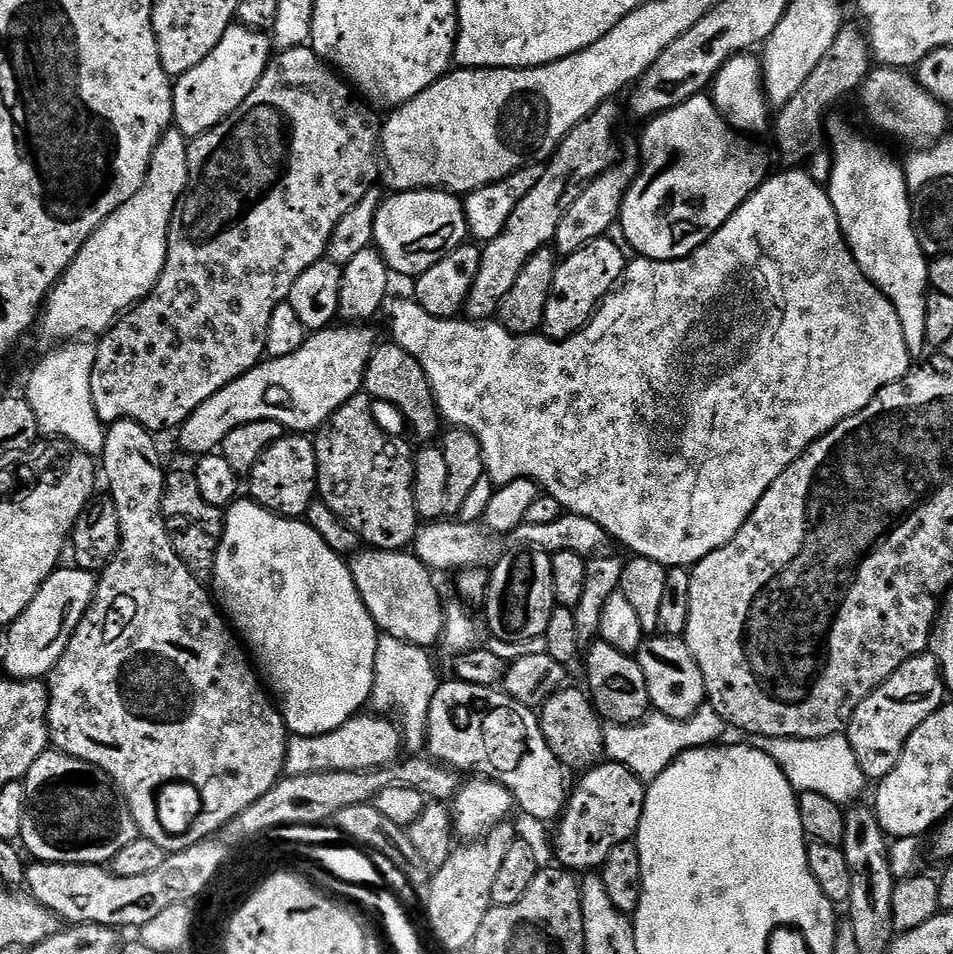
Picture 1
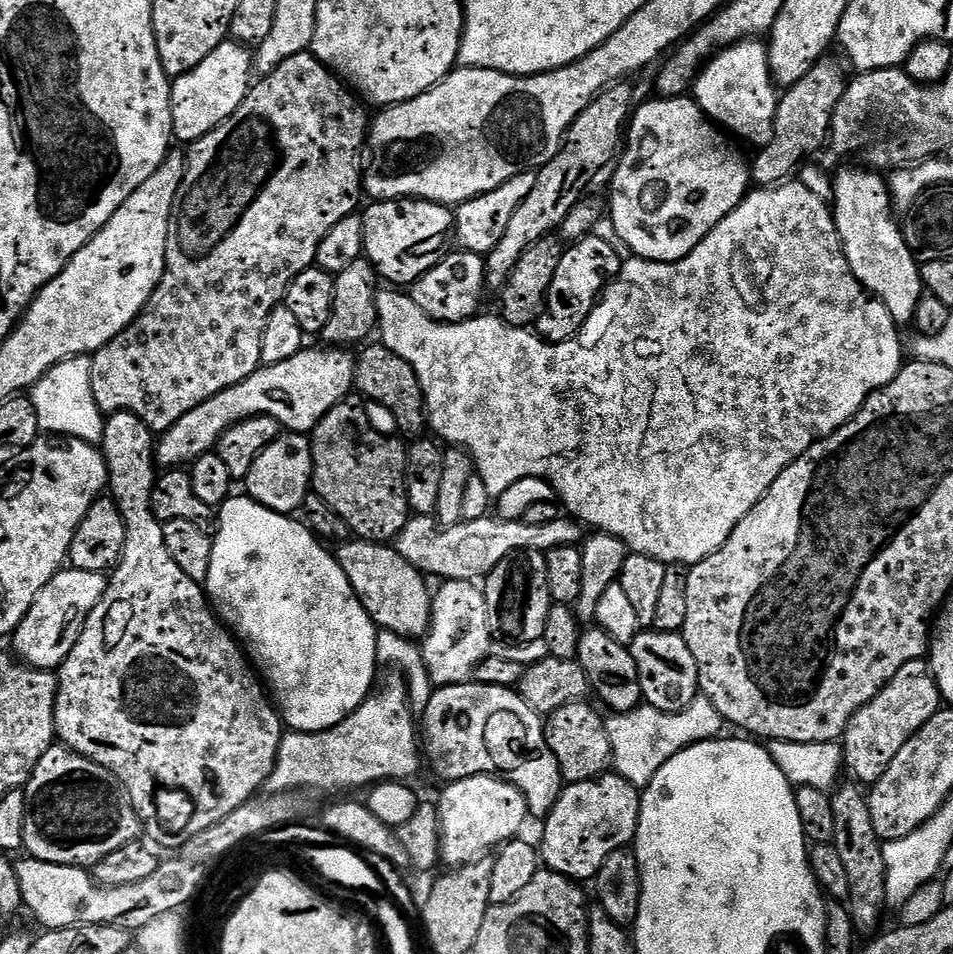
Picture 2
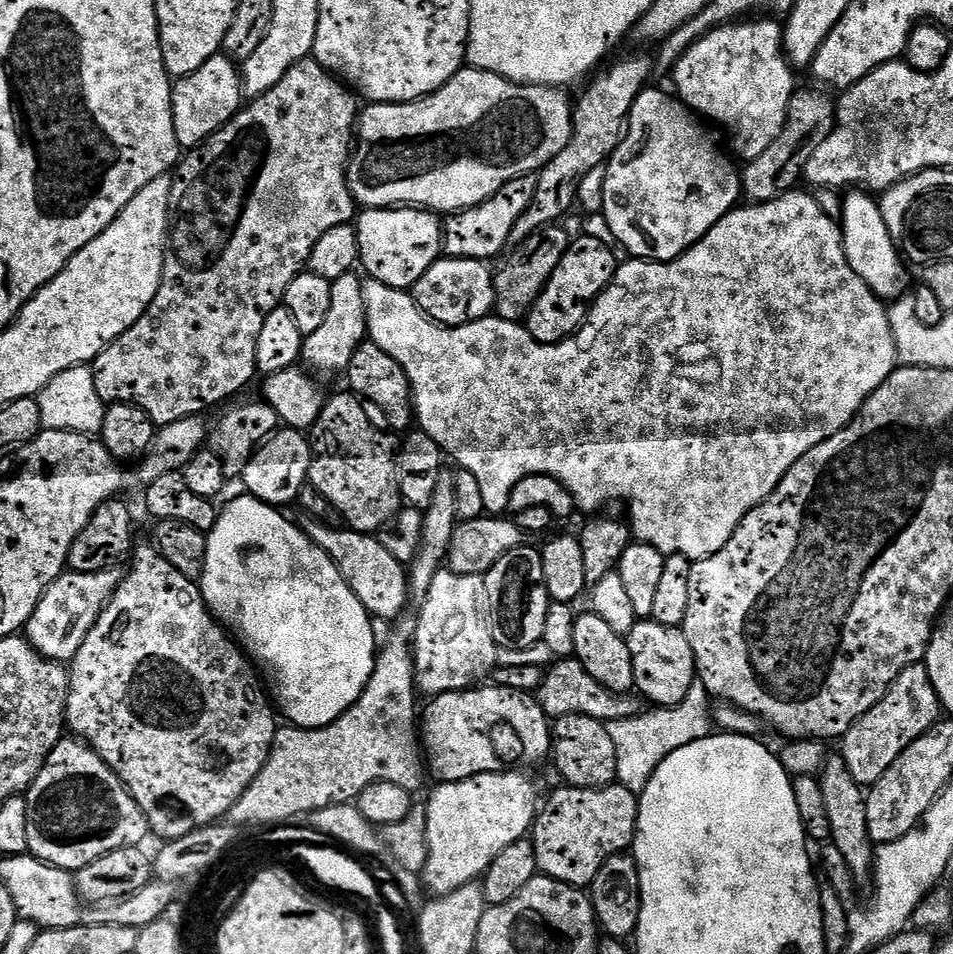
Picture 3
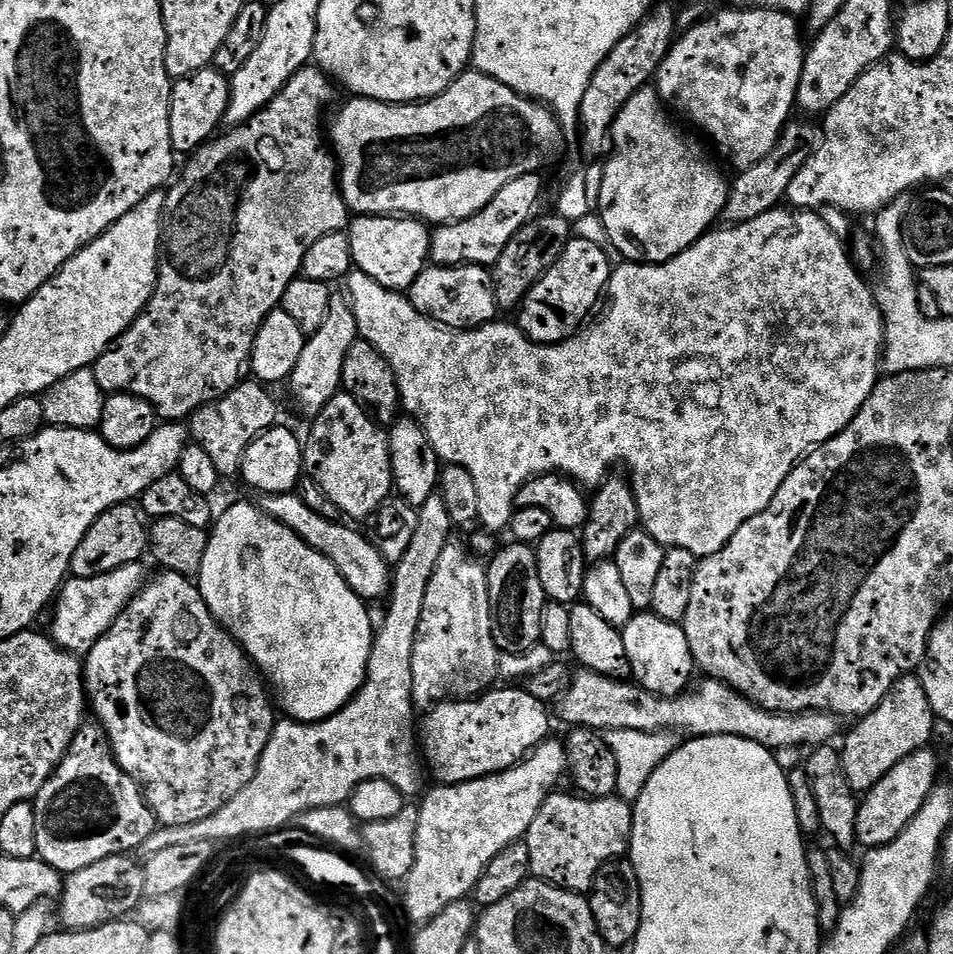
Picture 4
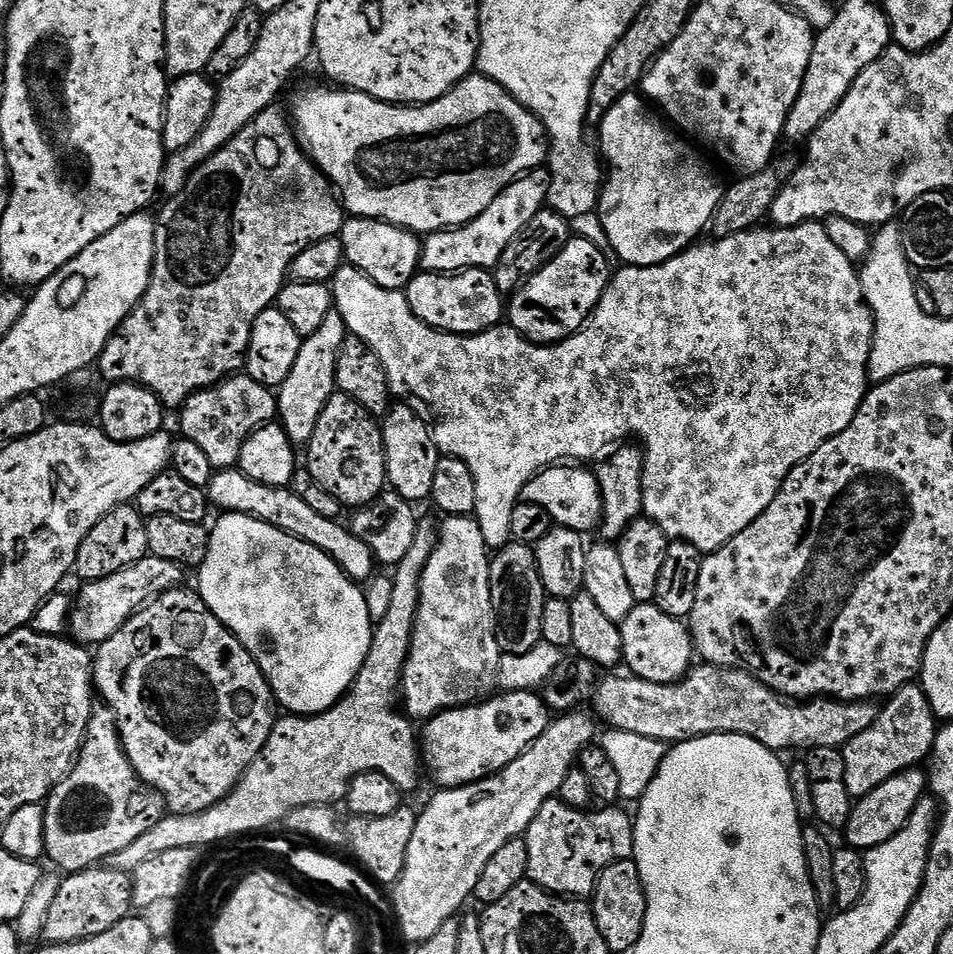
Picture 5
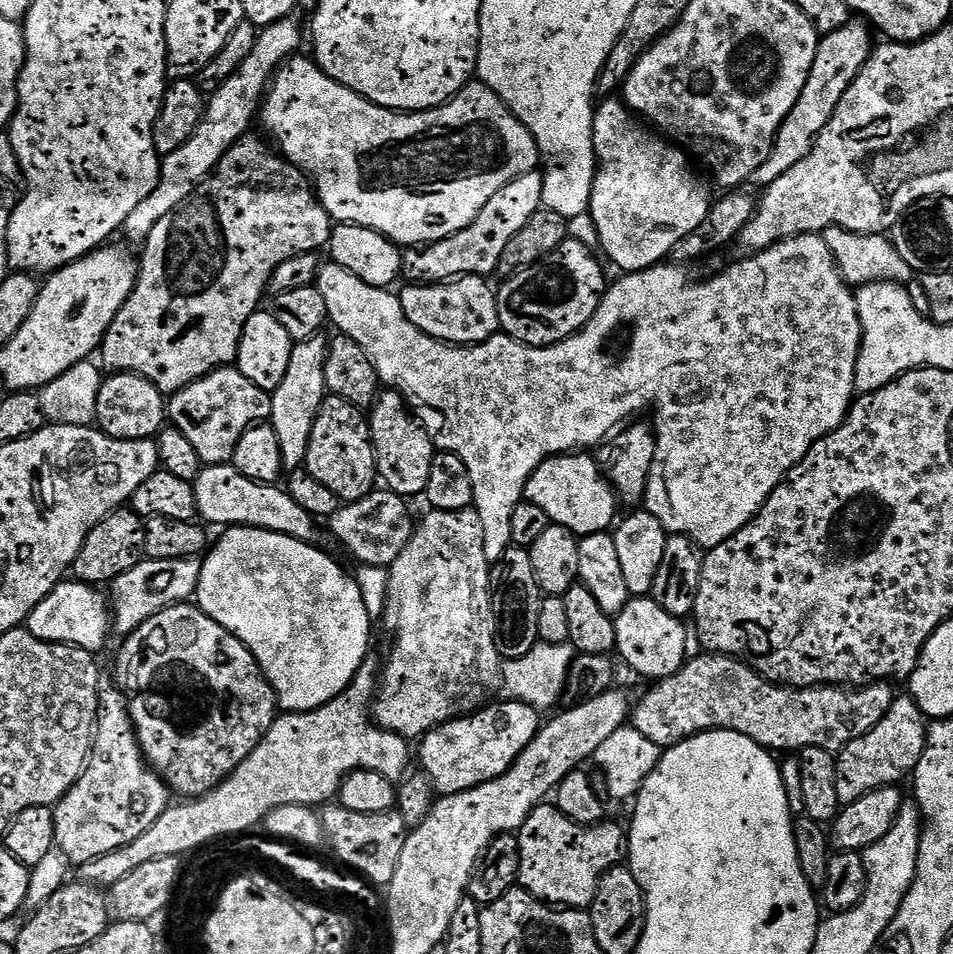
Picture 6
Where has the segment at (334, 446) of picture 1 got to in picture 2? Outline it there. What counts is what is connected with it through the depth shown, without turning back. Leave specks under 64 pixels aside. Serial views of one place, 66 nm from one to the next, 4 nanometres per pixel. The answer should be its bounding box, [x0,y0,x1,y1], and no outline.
[310,402,410,542]

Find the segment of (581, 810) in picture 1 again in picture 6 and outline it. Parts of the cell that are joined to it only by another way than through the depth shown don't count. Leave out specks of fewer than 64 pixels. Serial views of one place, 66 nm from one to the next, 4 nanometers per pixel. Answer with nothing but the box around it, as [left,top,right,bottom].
[518,802,628,909]

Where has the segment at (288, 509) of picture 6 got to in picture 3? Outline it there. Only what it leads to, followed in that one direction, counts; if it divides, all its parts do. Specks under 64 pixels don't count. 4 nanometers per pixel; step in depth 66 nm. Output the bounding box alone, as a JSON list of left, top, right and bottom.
[303,518,410,622]

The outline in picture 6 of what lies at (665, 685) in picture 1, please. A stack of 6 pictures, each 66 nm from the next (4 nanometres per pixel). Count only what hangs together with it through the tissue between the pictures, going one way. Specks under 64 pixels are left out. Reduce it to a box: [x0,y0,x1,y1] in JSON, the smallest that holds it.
[615,598,690,682]

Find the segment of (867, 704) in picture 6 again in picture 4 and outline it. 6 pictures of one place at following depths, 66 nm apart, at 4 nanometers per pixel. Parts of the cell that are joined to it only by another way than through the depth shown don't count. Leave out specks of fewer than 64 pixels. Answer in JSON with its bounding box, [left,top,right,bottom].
[554,670,841,750]

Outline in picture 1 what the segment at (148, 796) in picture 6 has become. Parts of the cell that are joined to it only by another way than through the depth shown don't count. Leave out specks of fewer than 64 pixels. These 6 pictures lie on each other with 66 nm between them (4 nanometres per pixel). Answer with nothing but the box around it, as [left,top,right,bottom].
[20,750,138,866]

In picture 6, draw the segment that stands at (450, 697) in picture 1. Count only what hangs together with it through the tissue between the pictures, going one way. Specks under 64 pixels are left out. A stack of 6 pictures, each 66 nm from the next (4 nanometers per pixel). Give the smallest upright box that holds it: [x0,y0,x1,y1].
[418,701,540,796]

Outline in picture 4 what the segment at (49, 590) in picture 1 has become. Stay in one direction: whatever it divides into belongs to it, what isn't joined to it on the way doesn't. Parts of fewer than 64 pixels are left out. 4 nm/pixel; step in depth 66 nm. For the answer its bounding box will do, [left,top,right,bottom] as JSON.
[52,563,146,658]

